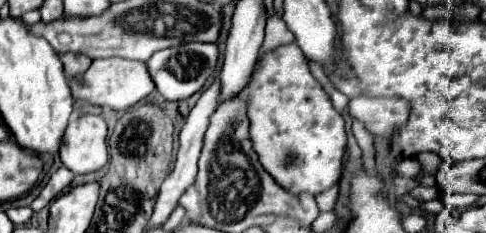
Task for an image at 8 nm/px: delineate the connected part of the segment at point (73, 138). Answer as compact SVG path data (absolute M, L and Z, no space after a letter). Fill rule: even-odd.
M81 115L65 129L59 157L77 175L99 171L109 161L107 123L101 115Z

